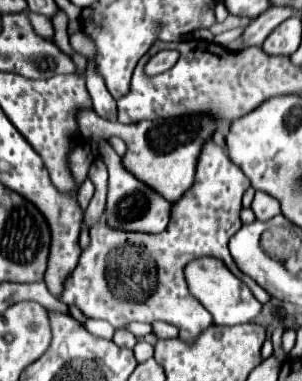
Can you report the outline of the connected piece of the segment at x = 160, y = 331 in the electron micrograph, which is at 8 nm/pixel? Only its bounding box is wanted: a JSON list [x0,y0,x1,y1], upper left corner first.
[152,321,178,339]

